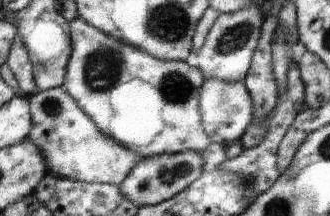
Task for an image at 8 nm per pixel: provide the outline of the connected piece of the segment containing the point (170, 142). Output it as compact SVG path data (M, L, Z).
M81 16L71 21L71 45L73 45L73 53L69 57L67 75L62 88L74 98L79 109L95 121L99 131L107 133L107 127L111 121L109 97L101 97L101 95L109 93L115 85L139 78L151 83L163 94L165 109L161 111L159 119L155 119L155 129L159 131L155 135L155 141L147 145L139 145L137 155L150 158L163 153L181 153L181 151L203 153L205 151L208 139L205 126L202 124L201 87L205 83L202 70L191 65L190 61L155 59L141 49L135 49L107 33L101 33L99 29L91 27Z

